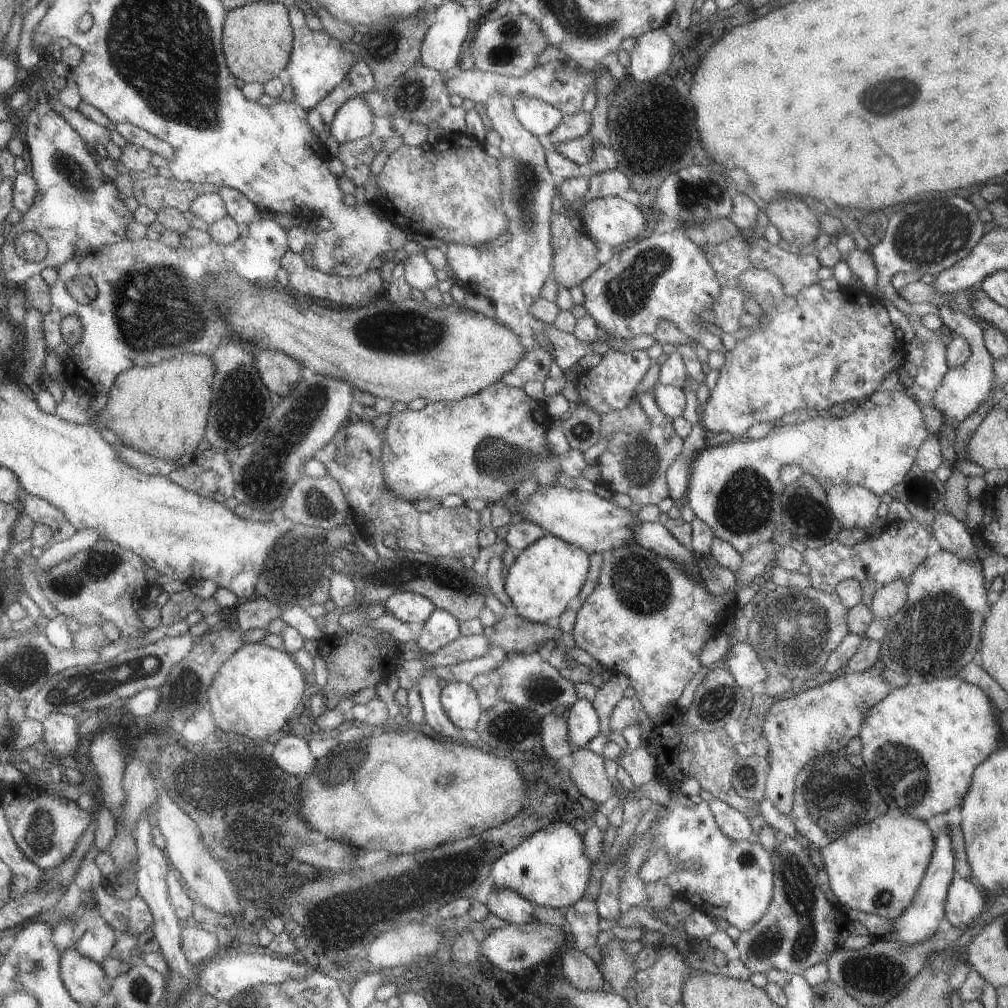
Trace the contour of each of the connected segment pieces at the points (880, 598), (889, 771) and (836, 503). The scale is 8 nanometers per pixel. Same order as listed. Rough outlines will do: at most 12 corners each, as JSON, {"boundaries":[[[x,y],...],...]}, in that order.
{"boundaries":[[[908,579],[877,587],[868,604],[887,620],[903,606]],[[952,676],[890,690],[859,756],[891,808],[961,804],[997,748],[989,697]],[[828,488],[828,509],[841,527],[862,531],[880,499],[866,488]]]}

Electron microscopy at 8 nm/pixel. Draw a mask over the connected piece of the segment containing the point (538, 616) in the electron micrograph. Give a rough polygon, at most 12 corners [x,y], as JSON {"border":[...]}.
{"border":[[523,519],[504,592],[539,624],[579,594],[588,554]]}

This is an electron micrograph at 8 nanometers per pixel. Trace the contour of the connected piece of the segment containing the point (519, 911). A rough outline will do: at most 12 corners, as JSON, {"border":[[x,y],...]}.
{"border":[[507,888],[493,889],[493,916],[521,925],[535,920],[534,905]]}

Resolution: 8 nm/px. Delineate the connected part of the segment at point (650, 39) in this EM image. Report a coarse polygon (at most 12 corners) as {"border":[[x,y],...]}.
{"border":[[662,27],[628,54],[627,77],[647,82],[669,66],[673,42]]}

